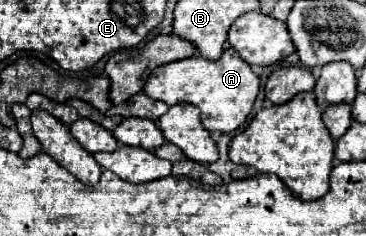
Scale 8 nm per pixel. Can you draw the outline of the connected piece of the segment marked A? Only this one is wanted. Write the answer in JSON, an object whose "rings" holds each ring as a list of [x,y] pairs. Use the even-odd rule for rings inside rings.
{"rings":[[[225,49],[217,61],[207,61],[203,57],[187,57],[175,63],[157,67],[147,83],[145,93],[151,99],[161,99],[167,105],[191,103],[201,109],[201,123],[207,131],[229,133],[235,131],[251,113],[253,101],[259,93],[259,75],[251,65],[235,53],[235,49]]]}

